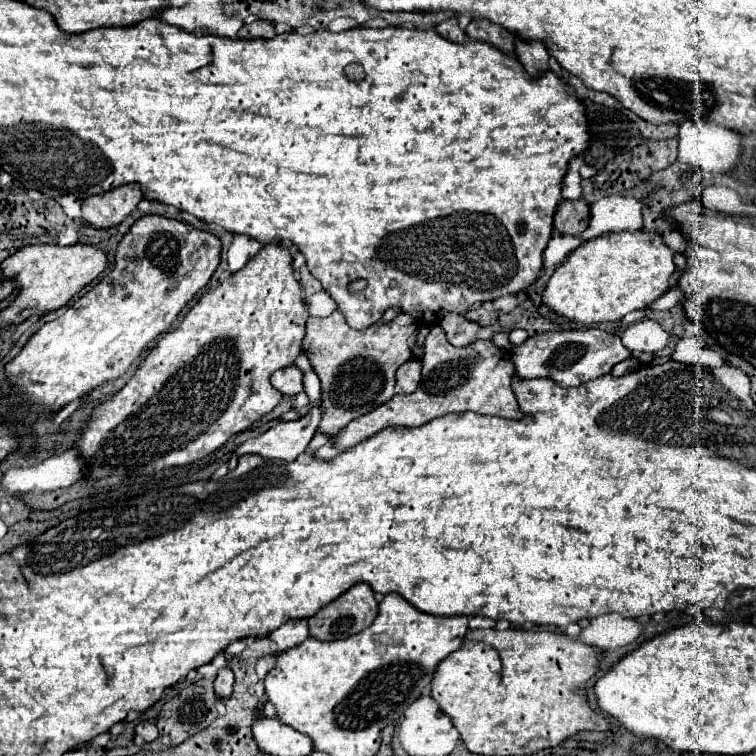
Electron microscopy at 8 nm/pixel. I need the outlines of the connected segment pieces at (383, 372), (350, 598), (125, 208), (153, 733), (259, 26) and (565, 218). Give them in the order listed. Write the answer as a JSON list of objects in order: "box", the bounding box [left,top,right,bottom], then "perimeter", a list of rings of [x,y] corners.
[{"box":[303,311,417,437],"perimeter":[[[339,311],[325,319],[311,317],[303,337],[303,353],[321,379],[321,421],[317,433],[337,437],[353,419],[381,407],[395,395],[395,371],[411,359],[409,339],[417,331],[411,315],[399,313],[393,321],[377,323],[361,331],[351,329]]]},{"box":[309,585,377,641],"perimeter":[[[353,585],[333,603],[309,617],[309,635],[319,641],[337,641],[369,627],[377,617],[375,593],[369,585]]]},{"box":[81,183,143,229],"perimeter":[[[135,183],[121,185],[113,191],[91,195],[81,203],[81,219],[97,229],[119,225],[143,199],[141,187]]]},{"box":[137,721,157,741],"perimeter":[[[141,721],[139,725],[137,725],[137,735],[141,735],[145,741],[155,741],[157,739],[157,727],[153,725],[153,723],[149,723],[149,721]]]},{"box":[239,19,275,39],"perimeter":[[[255,19],[251,23],[245,23],[243,29],[239,31],[241,39],[271,39],[275,37],[275,27],[269,21]]]},{"box":[555,199,589,235],"perimeter":[[[583,199],[561,201],[555,211],[555,229],[565,235],[581,235],[589,225],[589,203]]]}]

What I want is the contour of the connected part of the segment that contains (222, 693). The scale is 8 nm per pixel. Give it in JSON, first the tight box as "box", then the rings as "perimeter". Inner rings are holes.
{"box":[215,669,233,699],"perimeter":[[[221,669],[217,673],[217,679],[215,679],[215,695],[217,699],[229,699],[231,693],[233,693],[233,671],[231,669]]]}

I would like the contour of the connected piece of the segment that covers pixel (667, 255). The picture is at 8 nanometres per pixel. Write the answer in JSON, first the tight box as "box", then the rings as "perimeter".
{"box":[543,231,675,323],"perimeter":[[[621,231],[621,233],[607,233],[597,239],[591,239],[579,245],[567,261],[553,273],[545,291],[543,303],[553,309],[555,313],[575,321],[575,323],[603,323],[603,321],[621,321],[627,313],[635,309],[645,309],[661,295],[667,293],[671,275],[675,273],[673,263],[675,251],[663,243],[661,233],[647,233],[647,231]]]}

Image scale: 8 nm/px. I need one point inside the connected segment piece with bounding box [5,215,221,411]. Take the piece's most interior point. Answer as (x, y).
(161, 263)

